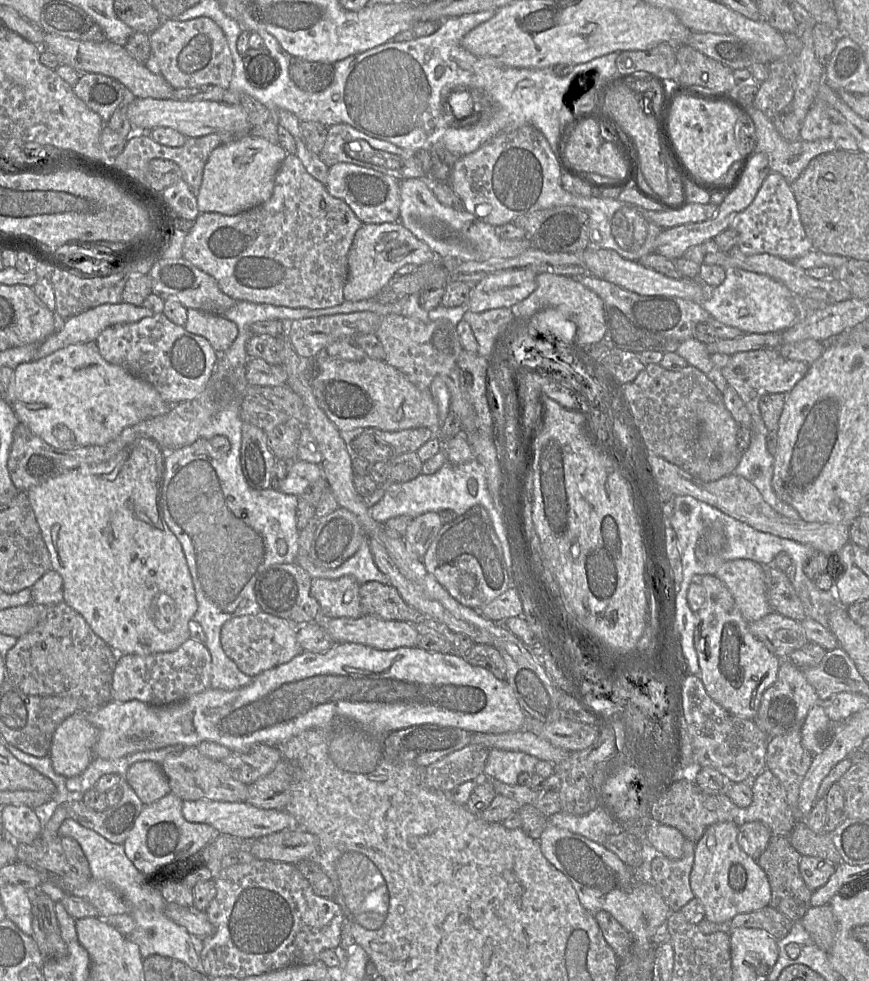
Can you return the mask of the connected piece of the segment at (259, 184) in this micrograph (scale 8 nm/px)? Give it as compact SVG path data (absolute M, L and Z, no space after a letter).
M245 135L236 141L215 148L203 170L203 178L196 194L200 213L220 213L234 216L266 202L272 195L275 176L288 153L280 144L272 144L262 137Z

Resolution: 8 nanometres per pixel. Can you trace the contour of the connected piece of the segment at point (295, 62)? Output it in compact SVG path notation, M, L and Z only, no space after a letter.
M294 58L286 67L291 81L303 93L313 94L325 91L334 79L334 64L313 62Z

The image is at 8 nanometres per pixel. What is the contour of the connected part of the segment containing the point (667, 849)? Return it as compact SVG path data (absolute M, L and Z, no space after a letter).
M649 823L646 827L646 838L659 853L669 859L677 860L683 855L686 838L674 827Z

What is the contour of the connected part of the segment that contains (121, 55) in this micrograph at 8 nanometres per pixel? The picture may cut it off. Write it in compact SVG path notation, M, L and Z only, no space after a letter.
M45 33L42 50L55 54L60 64L66 64L79 73L98 73L122 83L137 98L171 99L174 88L161 74L152 73L145 64L135 60L123 45L111 42L74 40L52 33Z

